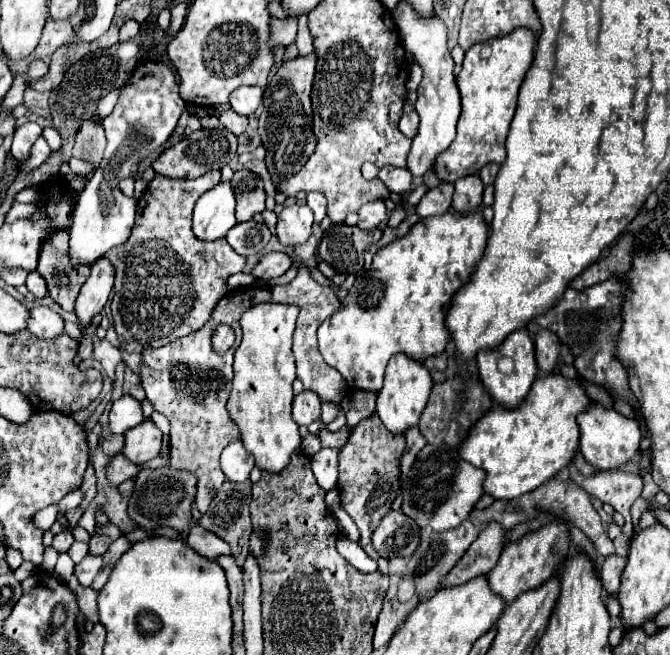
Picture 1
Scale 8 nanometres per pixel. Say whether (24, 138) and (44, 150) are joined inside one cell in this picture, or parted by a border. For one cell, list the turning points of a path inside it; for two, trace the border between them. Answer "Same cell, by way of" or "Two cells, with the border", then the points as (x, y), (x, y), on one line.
Two cells, with the border (17, 162), (26, 162), (30, 158), (30, 151), (31, 148), (34, 146), (36, 139), (41, 138)

